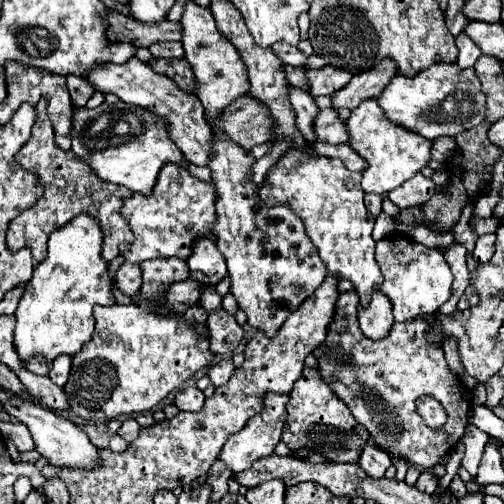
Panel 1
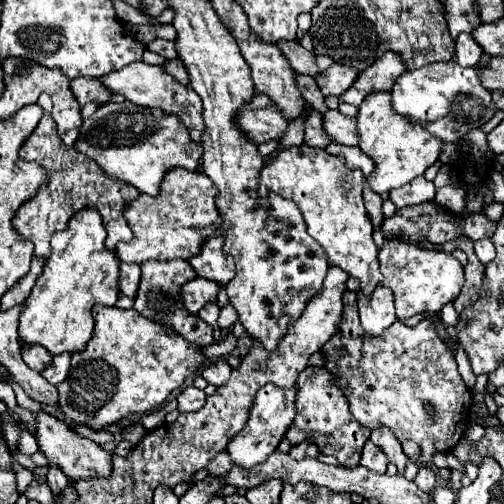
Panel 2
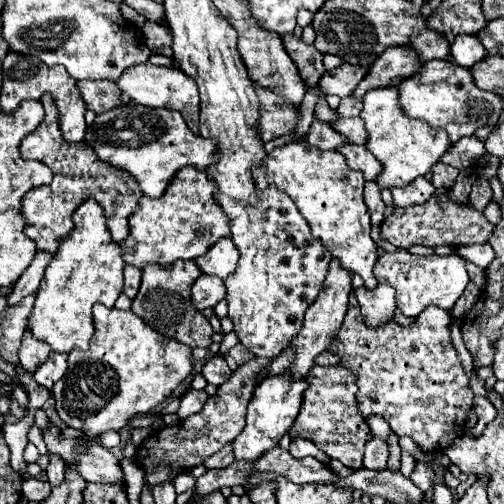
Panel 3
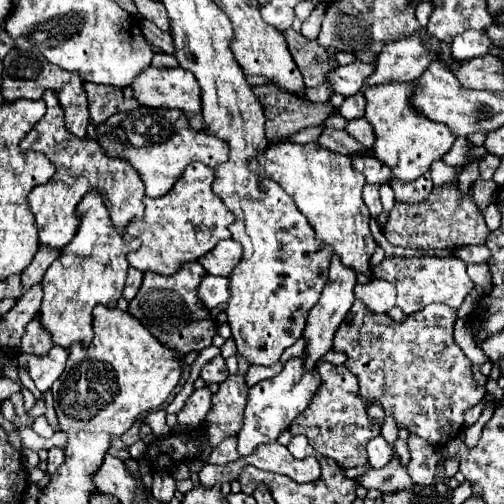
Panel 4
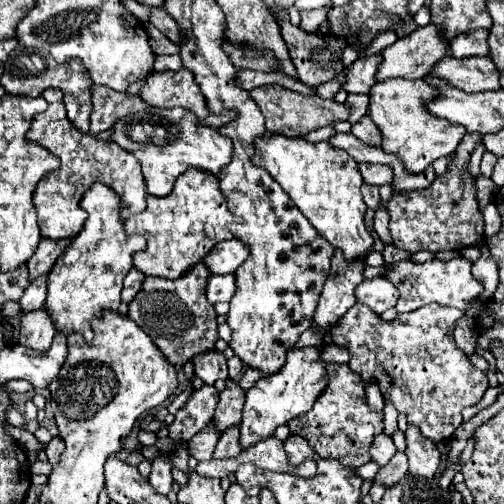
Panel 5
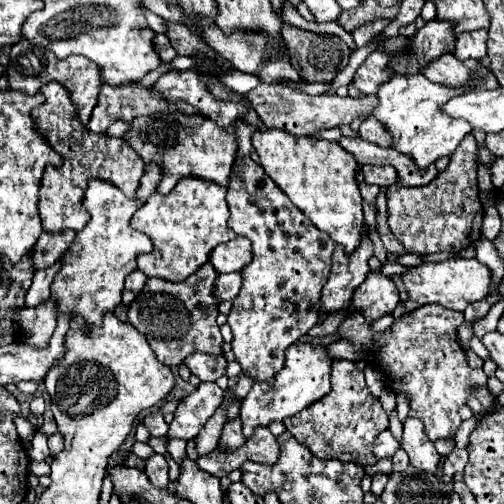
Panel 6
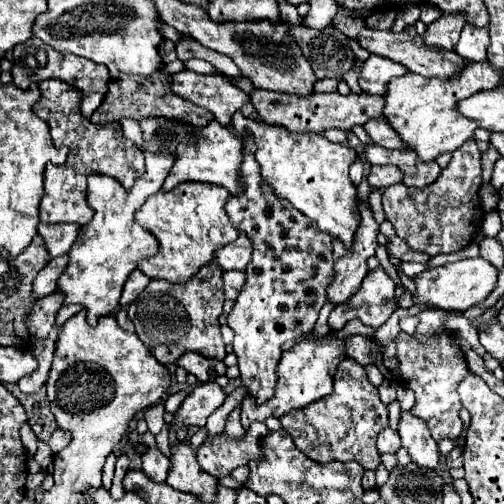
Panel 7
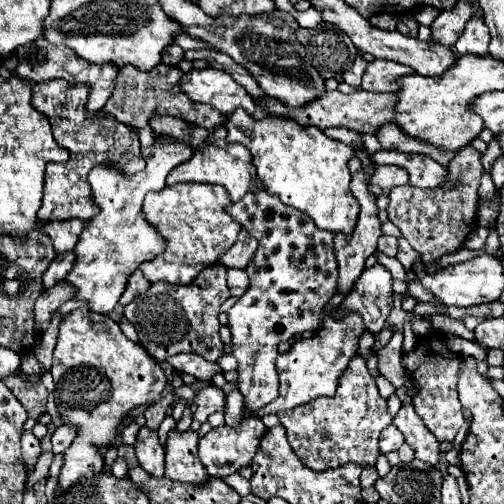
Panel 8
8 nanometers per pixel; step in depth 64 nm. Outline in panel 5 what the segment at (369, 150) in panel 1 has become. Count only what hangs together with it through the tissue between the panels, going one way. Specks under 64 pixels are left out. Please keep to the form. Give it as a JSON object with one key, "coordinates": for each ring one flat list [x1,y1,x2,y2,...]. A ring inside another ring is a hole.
{"coordinates":[[392,78,378,82,370,90,370,108,368,116,382,132,382,150,388,154,398,156,404,162,408,172,424,172,434,160,442,156,454,154,456,146,460,144,462,136,466,134,464,126,448,124,448,120,430,116,426,104,436,96,436,88,430,86,426,80,406,80,406,78]]}

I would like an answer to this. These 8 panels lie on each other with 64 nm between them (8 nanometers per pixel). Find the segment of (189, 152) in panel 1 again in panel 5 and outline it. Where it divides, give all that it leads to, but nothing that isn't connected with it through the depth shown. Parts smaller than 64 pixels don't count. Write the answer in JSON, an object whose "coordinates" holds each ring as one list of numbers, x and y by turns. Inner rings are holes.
{"coordinates":[[186,68,178,72,152,72,146,78,146,84,140,90,140,96,158,108,174,108,182,106,192,110,202,124,220,126,232,120,232,112,222,112,222,116,210,116,208,106,204,104,204,94,196,84,192,72]]}

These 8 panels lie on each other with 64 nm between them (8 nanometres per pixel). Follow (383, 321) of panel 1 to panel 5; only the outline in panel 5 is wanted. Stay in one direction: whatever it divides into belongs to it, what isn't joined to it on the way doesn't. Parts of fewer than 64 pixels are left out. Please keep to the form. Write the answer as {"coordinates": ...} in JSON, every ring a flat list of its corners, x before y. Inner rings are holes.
{"coordinates":[[382,276,364,280,356,288,356,300,372,308,372,312,376,314,382,314,388,308,394,308,398,302,398,296,400,294,396,292,396,286,388,278,382,278]]}

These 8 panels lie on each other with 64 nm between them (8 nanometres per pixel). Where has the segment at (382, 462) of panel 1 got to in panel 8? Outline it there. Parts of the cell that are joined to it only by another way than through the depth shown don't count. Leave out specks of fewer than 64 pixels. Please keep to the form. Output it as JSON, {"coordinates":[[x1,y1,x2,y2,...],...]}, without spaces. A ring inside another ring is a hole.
{"coordinates":[[390,424,388,428,382,430,382,434,380,434,380,452,382,454,398,450,402,444,404,444,404,434,394,424]]}

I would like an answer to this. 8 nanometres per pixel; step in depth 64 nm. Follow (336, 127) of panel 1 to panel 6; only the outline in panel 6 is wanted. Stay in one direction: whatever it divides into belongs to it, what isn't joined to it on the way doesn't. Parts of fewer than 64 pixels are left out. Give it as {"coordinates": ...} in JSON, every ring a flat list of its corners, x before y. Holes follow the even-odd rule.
{"coordinates":[[374,116,362,120,360,134,364,140,368,140,372,144,380,144,380,146,392,144,392,136,388,136,388,132,384,132,384,128,380,128,380,122]]}

